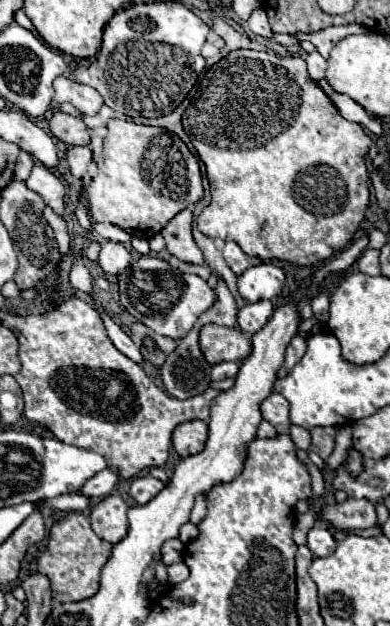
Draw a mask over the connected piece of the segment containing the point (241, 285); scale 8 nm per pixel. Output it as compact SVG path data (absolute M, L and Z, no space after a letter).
M258 264L238 276L238 290L248 302L274 298L280 294L286 282L282 268L274 264Z

